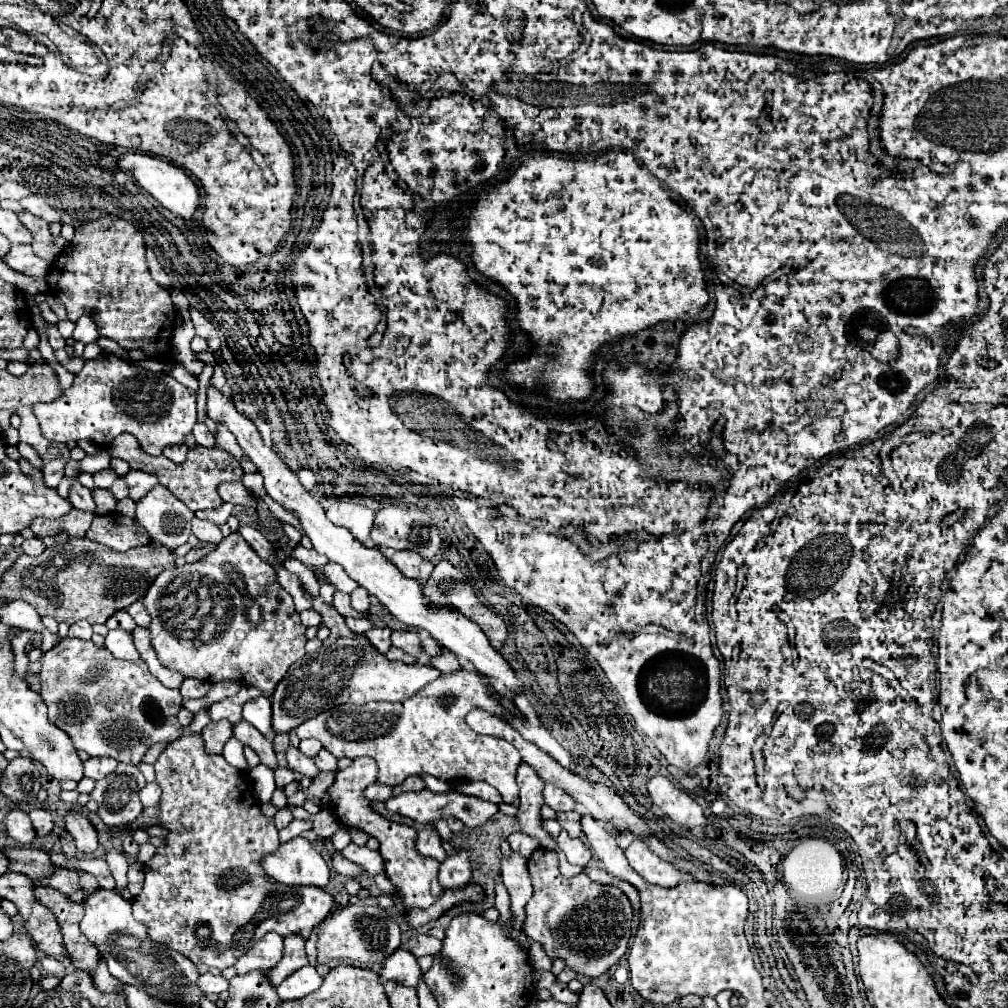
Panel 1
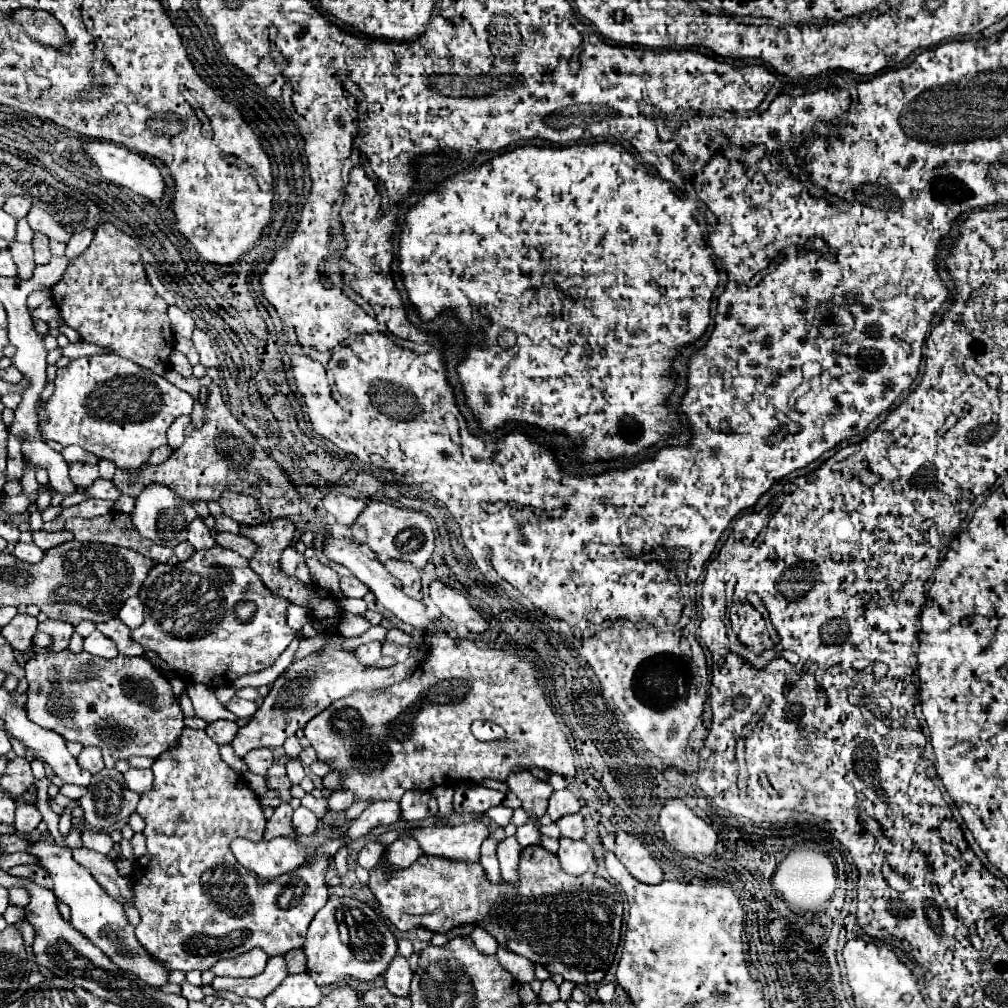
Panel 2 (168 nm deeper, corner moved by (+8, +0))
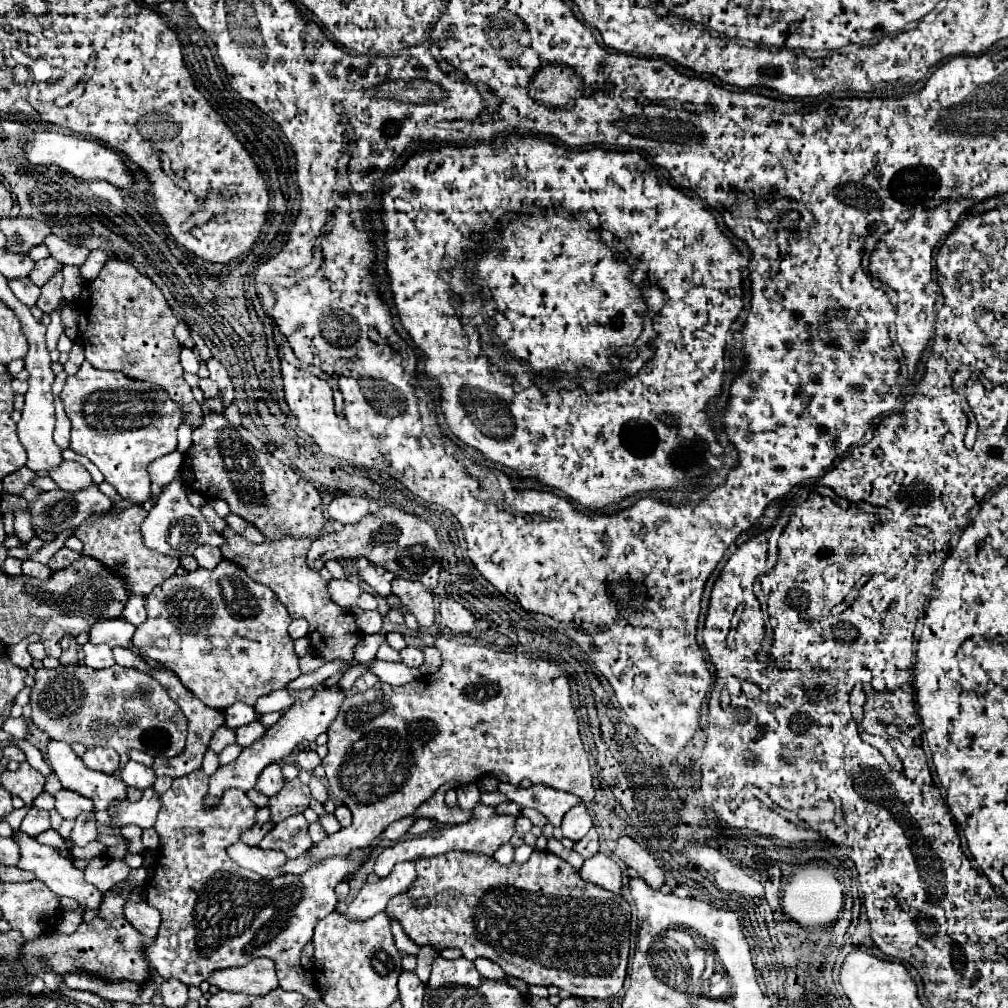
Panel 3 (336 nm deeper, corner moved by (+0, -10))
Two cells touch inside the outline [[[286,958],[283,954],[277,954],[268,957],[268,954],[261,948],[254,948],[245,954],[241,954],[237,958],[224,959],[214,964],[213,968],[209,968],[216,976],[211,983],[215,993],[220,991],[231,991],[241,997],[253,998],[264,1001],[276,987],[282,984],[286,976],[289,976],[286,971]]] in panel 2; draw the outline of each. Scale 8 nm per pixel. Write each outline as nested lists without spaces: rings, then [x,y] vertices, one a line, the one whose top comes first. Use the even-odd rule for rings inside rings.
[[[254,948],[237,958],[224,959],[209,968],[216,977],[251,978],[266,969],[268,954],[261,948]]]
[[[277,954],[269,957],[266,963],[266,969],[260,974],[251,976],[251,978],[215,977],[211,983],[215,993],[220,991],[231,991],[241,997],[253,998],[264,1001],[276,987],[282,984],[286,976],[289,976],[286,971],[286,958],[283,954]]]

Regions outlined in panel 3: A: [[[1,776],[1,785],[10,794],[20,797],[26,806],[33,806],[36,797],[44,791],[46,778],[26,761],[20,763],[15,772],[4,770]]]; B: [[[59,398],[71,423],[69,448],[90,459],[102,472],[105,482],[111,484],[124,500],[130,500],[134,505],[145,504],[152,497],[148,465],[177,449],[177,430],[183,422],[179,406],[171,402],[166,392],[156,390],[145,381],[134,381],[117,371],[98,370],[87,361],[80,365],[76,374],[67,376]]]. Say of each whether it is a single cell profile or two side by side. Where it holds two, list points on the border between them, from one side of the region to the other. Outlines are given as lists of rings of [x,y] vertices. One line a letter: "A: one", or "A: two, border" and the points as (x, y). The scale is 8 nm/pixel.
A: one
B: one

